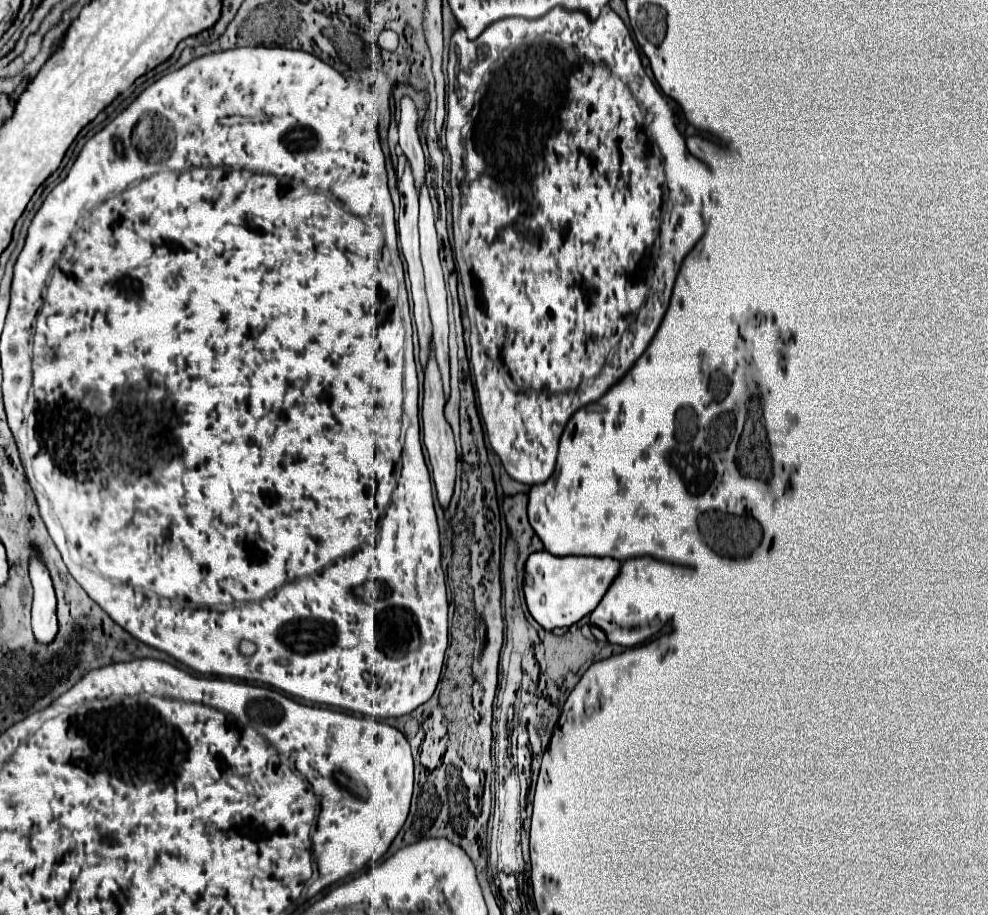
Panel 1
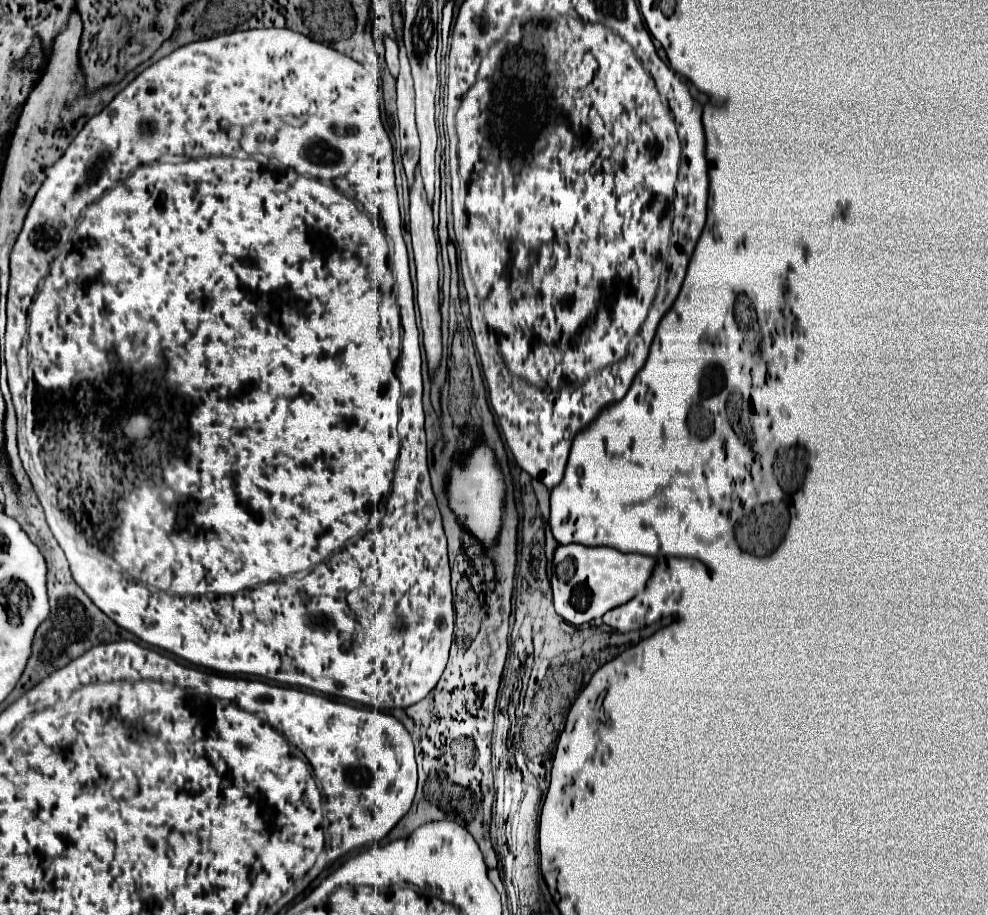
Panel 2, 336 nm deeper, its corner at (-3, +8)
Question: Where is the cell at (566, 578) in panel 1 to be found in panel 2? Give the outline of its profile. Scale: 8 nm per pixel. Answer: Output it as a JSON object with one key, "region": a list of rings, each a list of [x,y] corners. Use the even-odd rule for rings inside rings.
{"region":[[[582,544],[558,546],[554,552],[552,596],[554,610],[568,624],[580,626],[604,612],[632,600],[648,582],[654,568],[654,558],[640,554],[622,554],[614,548],[588,548]]]}

